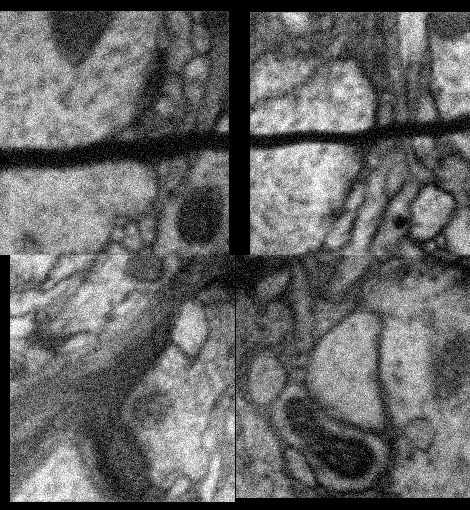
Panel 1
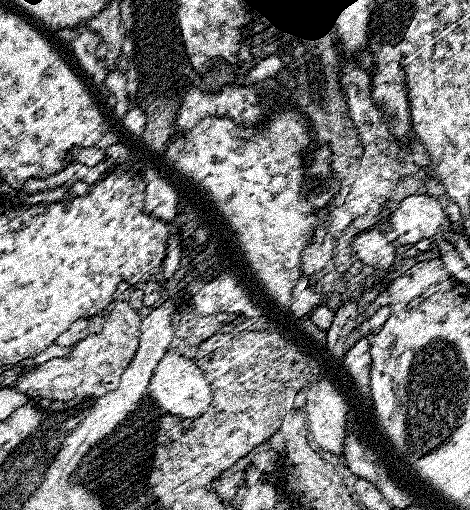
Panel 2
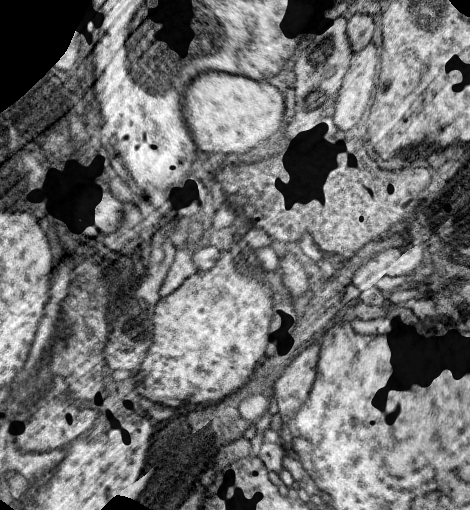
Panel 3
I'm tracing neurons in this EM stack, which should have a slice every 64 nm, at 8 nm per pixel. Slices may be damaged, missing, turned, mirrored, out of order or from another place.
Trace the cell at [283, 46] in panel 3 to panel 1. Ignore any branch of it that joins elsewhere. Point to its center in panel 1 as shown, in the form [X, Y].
[446, 356]

